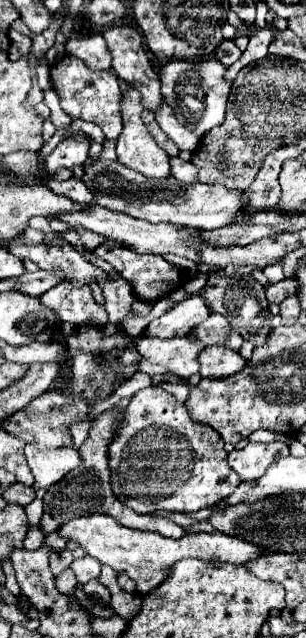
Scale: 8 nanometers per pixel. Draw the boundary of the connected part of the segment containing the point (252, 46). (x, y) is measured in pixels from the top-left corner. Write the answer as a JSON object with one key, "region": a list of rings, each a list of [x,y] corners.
{"region":[[[264,27],[264,29],[254,31],[254,33],[250,35],[248,49],[242,53],[242,57],[240,57],[236,63],[232,63],[232,65],[226,69],[226,81],[234,81],[236,75],[238,75],[238,71],[240,71],[242,67],[246,67],[246,65],[250,65],[250,63],[254,63],[254,61],[264,59],[264,57],[268,55],[268,45],[270,45],[270,41],[274,39],[274,35],[276,35],[276,29],[274,29],[274,27]]]}

